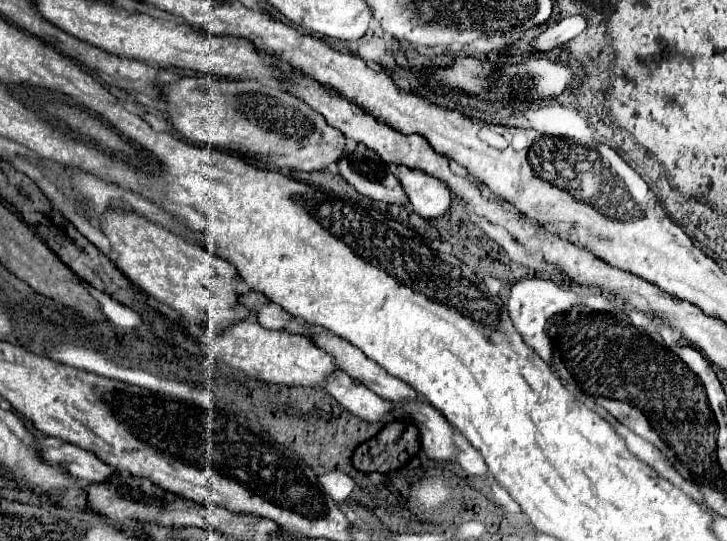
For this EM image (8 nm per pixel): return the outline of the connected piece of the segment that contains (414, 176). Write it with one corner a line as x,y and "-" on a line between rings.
399,167
399,179
417,215
425,219
439,219
449,211
453,197
441,179
409,167

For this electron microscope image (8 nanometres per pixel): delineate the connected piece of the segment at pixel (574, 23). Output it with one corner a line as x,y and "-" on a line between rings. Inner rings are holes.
569,15
569,17
563,17
559,23
555,25
549,25
547,31
543,31
539,37
535,37
531,41
531,47
533,51
541,53
541,51
549,51
557,45
563,45
567,41
571,41
573,37
577,37
583,29
587,27
587,17
585,15

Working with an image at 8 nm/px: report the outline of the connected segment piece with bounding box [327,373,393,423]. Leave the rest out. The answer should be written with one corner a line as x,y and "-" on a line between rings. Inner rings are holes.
343,373
343,377
335,377
327,389
343,407
367,423
379,423
393,409
391,401
383,401
347,373

